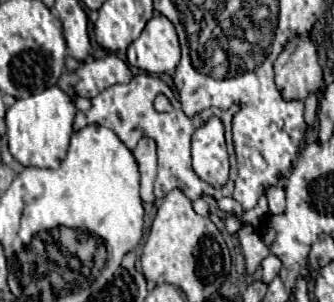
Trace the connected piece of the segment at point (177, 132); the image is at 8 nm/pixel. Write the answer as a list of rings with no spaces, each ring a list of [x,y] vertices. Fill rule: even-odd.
[[[139,73],[139,75],[135,75],[133,81],[127,83],[127,85],[113,85],[113,87],[109,87],[109,89],[105,89],[103,93],[99,93],[99,97],[91,99],[91,109],[85,111],[83,115],[85,115],[85,123],[97,123],[97,125],[103,125],[103,127],[113,129],[113,131],[117,133],[117,137],[119,137],[129,149],[137,145],[139,137],[151,137],[151,139],[155,139],[155,143],[157,143],[157,155],[159,155],[159,171],[157,171],[157,181],[155,181],[155,197],[161,199],[161,197],[165,197],[171,189],[181,189],[191,201],[203,197],[203,191],[206,192],[206,195],[213,197],[215,200],[219,200],[222,197],[232,196],[235,180],[238,175],[237,160],[232,137],[233,117],[231,117],[231,129],[229,129],[229,131],[225,131],[225,123],[223,123],[223,125],[229,159],[234,159],[233,173],[235,173],[235,177],[231,175],[230,167],[230,177],[227,183],[221,189],[211,189],[209,184],[205,183],[205,181],[201,181],[201,179],[195,175],[195,171],[191,169],[191,135],[193,135],[193,131],[203,123],[203,119],[201,119],[201,115],[187,117],[187,115],[183,113],[183,109],[181,109],[179,97],[177,97],[177,95],[175,95],[175,93],[173,93],[173,91],[159,79],[159,77],[151,77],[151,75],[147,75],[147,73]],[[157,93],[165,93],[165,95],[171,99],[171,103],[173,103],[173,113],[157,113],[157,111],[153,109],[153,99],[155,99]]]

